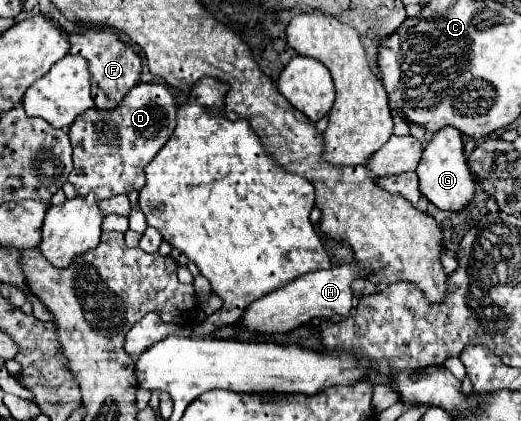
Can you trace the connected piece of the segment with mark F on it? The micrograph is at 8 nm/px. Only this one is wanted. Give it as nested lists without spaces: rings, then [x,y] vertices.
[[[90,29],[82,35],[72,33],[72,35],[68,35],[68,41],[72,45],[70,53],[80,55],[90,63],[92,97],[96,101],[96,107],[102,111],[116,109],[122,103],[122,99],[128,95],[128,91],[134,85],[138,85],[138,81],[140,81],[142,61],[138,57],[138,53],[130,45],[122,43],[114,31],[104,31],[104,29],[100,29],[100,31]]]

